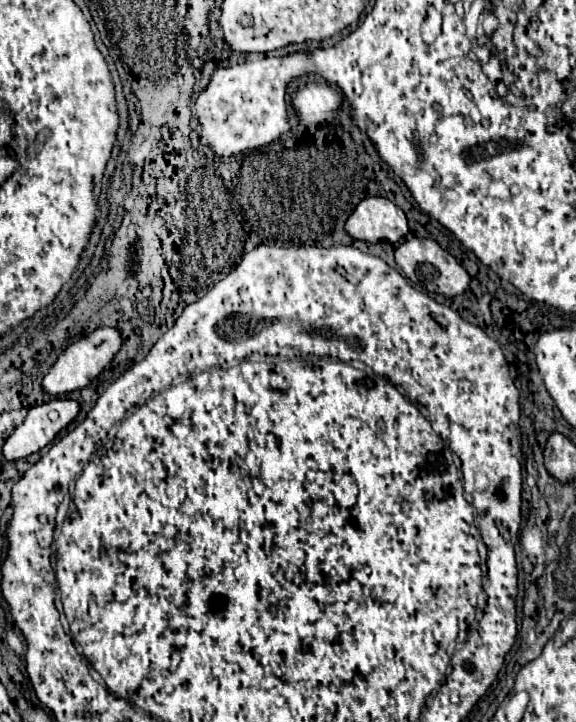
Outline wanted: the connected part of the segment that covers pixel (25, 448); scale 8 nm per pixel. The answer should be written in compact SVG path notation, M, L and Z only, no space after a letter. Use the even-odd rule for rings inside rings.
M55 398L29 410L25 422L9 436L3 446L7 460L19 460L51 444L81 412L81 404L71 398Z

